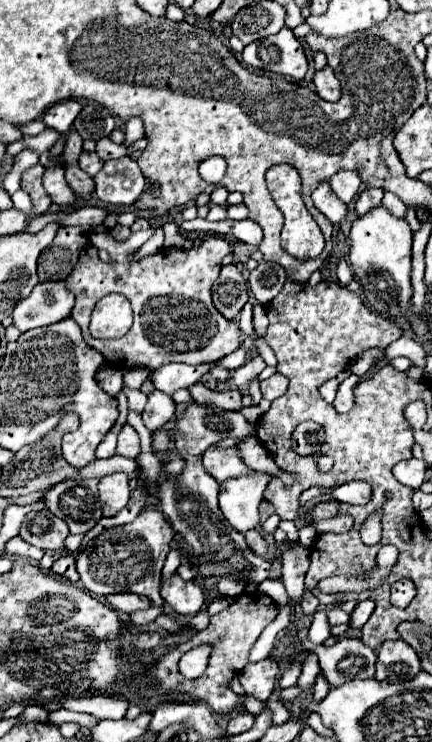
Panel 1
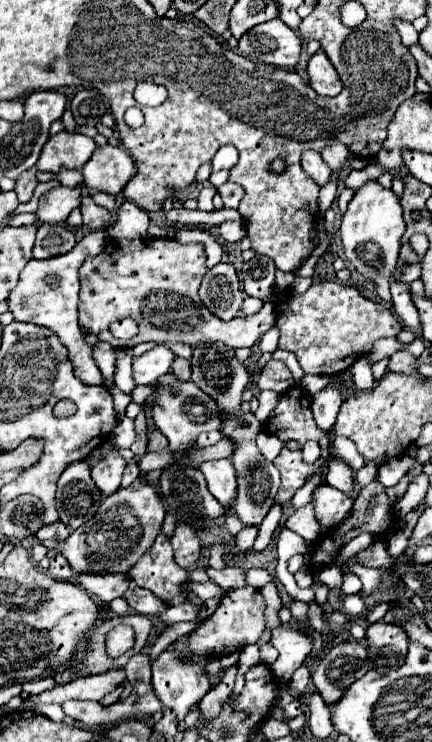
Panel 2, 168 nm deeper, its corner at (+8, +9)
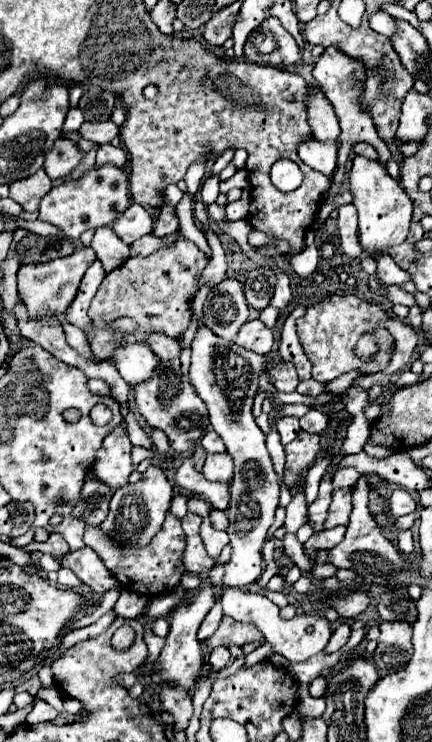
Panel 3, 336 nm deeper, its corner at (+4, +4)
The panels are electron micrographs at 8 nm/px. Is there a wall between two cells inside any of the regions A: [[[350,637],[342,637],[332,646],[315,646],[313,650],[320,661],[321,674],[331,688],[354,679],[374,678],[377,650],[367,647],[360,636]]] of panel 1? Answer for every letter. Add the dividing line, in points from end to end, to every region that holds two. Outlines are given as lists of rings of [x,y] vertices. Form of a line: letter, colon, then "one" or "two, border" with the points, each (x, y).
A: one

